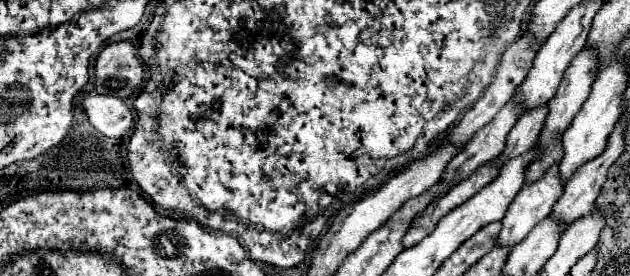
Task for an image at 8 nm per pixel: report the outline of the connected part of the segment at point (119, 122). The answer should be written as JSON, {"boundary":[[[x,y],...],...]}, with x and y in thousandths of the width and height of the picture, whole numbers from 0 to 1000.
{"boundary":[[[143,337],[133,351],[130,388],[140,417],[140,438],[149,453],[149,467],[168,496],[194,504],[206,482],[213,453],[210,402],[187,351]]]}

